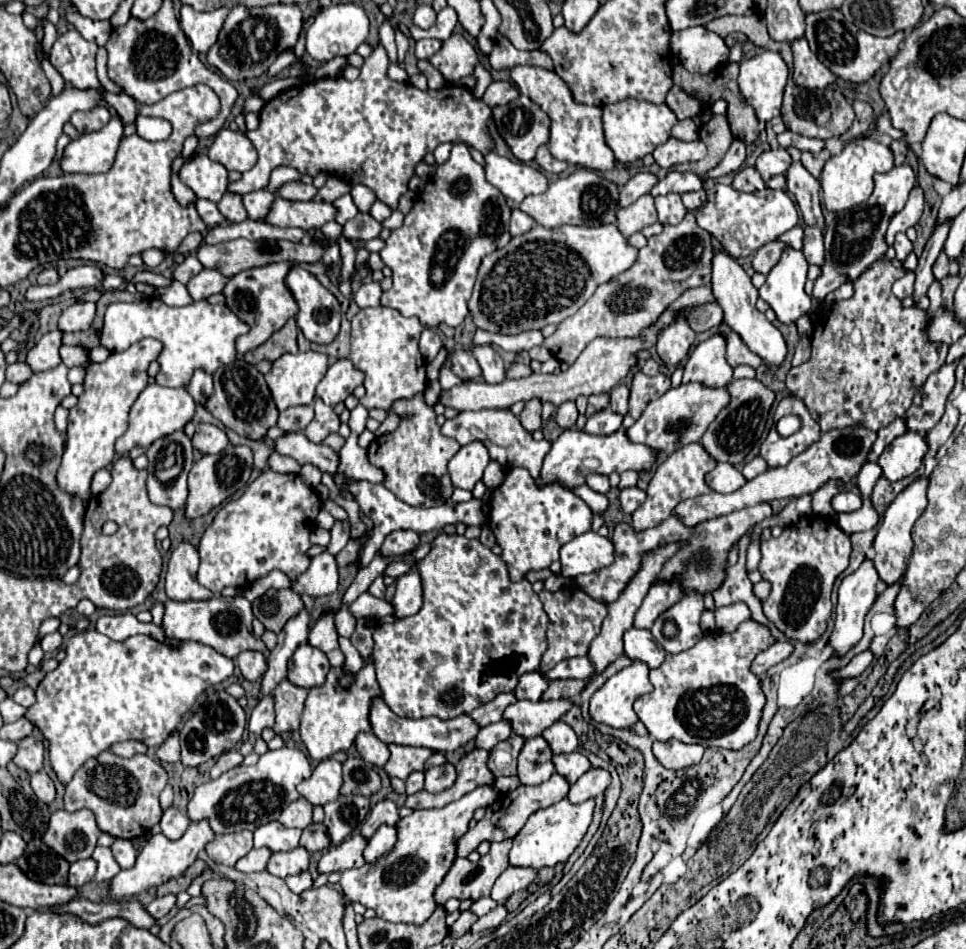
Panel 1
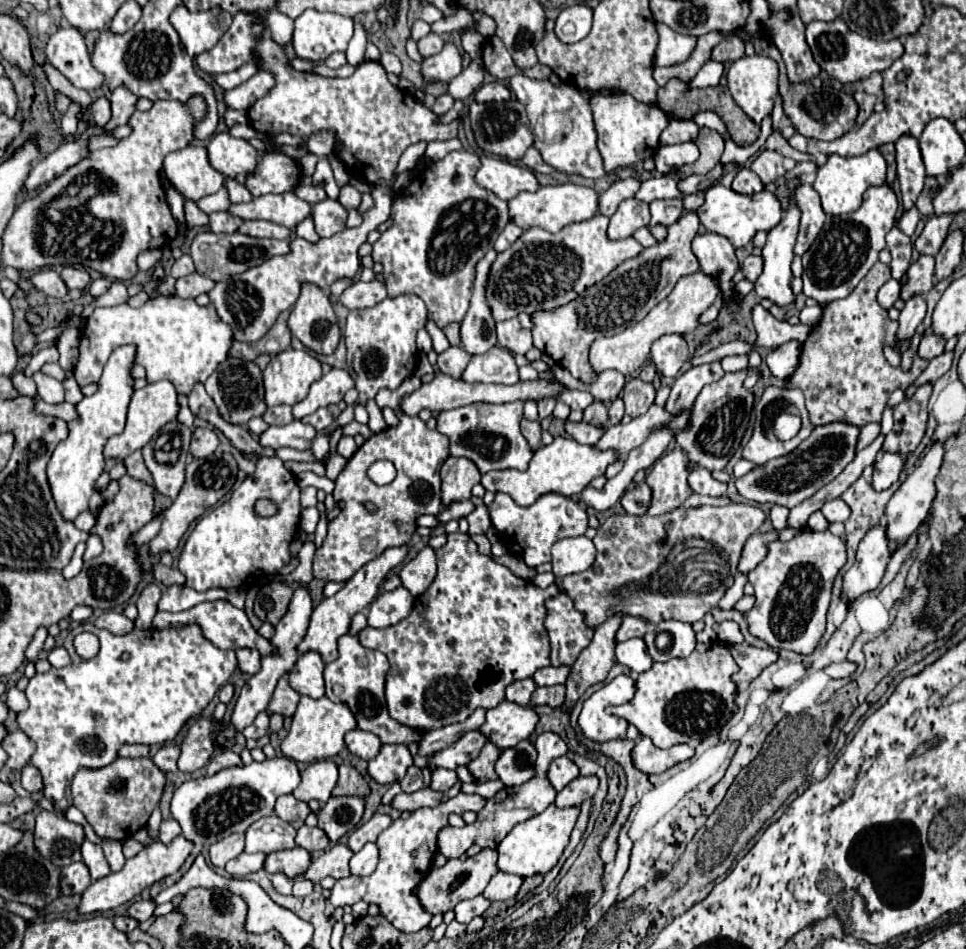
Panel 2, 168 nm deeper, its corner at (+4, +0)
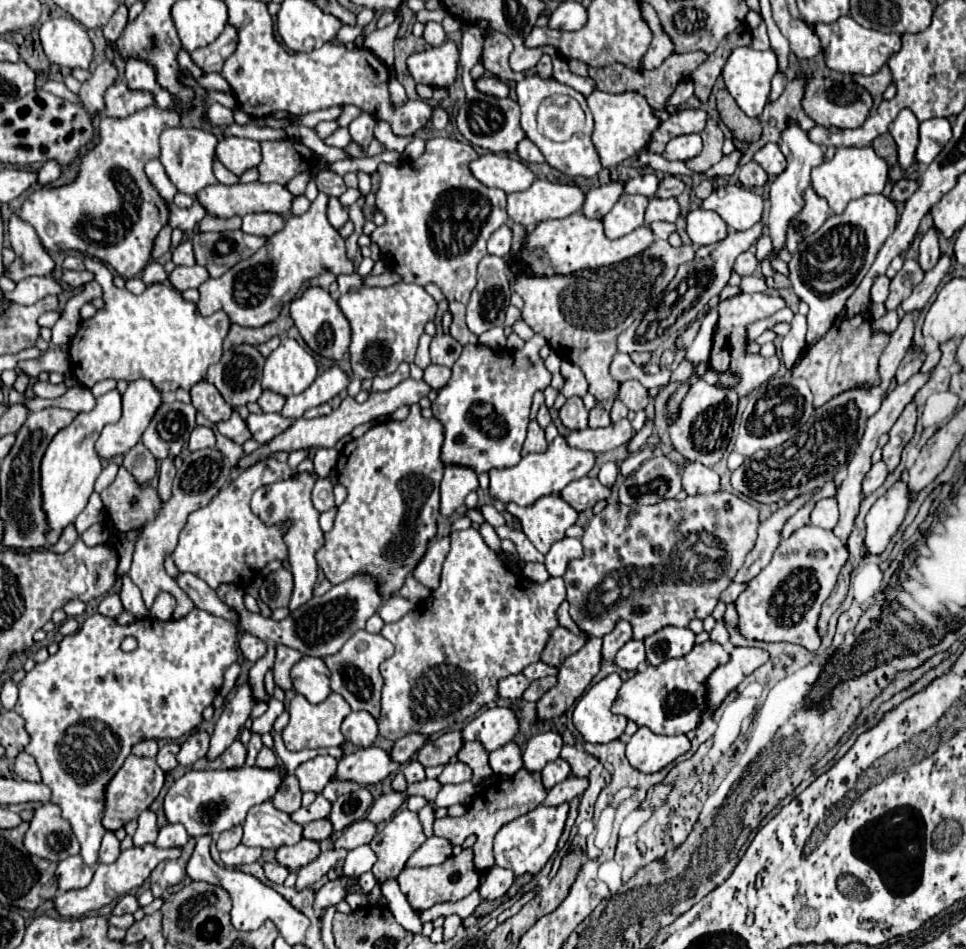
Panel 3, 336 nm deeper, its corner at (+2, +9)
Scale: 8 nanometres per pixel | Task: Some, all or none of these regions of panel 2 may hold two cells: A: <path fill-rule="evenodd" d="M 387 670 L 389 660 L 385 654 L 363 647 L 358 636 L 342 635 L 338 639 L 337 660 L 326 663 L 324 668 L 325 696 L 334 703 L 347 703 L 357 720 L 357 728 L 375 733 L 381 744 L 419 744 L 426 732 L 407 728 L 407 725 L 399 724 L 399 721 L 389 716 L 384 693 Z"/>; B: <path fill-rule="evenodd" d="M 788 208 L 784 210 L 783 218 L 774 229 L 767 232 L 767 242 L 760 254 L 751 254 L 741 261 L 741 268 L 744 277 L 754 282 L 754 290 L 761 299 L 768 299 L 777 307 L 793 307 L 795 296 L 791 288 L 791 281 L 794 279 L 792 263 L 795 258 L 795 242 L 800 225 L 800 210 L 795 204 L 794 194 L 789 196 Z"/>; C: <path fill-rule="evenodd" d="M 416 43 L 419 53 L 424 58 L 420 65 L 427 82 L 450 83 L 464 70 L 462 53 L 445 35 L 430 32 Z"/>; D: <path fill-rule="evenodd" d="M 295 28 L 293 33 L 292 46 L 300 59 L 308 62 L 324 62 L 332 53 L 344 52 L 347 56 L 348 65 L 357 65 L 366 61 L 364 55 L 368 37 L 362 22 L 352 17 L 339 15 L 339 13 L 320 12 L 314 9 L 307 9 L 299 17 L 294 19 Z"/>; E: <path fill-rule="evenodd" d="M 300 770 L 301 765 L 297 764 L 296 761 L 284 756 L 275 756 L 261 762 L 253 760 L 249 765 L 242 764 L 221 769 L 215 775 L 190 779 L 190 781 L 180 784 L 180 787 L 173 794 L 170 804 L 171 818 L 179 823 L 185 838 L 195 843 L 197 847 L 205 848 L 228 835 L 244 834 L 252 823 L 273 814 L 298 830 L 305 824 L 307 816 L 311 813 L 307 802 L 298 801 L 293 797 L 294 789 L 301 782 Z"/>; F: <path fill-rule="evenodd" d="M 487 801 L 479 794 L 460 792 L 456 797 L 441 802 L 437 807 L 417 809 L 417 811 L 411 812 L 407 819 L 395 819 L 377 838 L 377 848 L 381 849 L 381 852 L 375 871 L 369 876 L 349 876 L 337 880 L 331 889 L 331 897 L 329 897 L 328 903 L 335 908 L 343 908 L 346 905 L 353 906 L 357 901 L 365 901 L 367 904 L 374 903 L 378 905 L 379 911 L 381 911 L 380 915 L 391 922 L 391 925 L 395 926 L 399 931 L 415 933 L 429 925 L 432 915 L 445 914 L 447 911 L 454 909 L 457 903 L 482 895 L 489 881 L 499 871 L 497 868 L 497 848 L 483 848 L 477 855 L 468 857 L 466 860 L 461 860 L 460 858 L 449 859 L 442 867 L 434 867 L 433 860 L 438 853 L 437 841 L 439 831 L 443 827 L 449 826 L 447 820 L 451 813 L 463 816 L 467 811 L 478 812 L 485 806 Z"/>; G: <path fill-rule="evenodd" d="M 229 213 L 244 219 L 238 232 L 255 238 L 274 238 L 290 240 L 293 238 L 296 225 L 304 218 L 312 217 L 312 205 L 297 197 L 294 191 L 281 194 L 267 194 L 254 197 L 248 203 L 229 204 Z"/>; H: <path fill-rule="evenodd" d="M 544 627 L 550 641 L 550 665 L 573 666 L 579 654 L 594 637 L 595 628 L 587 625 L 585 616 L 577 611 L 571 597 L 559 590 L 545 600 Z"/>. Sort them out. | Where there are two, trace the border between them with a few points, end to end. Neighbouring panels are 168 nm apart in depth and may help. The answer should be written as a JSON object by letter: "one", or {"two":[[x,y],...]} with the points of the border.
{"A":"one","B":{"two":[[761,253],[763,268],[754,282]]},"C":{"two":[[447,40],[438,52],[424,58]]},"D":{"two":[[356,21],[353,26],[353,33],[348,40],[348,45],[343,51]]},"E":{"two":[[292,794],[283,794],[276,800],[273,808],[274,813]]},"F":{"two":[[434,867],[419,882],[415,889],[415,895],[419,903],[432,914]]},"G":{"two":[[244,220],[271,220],[287,226],[293,231]]},"H":"one"}

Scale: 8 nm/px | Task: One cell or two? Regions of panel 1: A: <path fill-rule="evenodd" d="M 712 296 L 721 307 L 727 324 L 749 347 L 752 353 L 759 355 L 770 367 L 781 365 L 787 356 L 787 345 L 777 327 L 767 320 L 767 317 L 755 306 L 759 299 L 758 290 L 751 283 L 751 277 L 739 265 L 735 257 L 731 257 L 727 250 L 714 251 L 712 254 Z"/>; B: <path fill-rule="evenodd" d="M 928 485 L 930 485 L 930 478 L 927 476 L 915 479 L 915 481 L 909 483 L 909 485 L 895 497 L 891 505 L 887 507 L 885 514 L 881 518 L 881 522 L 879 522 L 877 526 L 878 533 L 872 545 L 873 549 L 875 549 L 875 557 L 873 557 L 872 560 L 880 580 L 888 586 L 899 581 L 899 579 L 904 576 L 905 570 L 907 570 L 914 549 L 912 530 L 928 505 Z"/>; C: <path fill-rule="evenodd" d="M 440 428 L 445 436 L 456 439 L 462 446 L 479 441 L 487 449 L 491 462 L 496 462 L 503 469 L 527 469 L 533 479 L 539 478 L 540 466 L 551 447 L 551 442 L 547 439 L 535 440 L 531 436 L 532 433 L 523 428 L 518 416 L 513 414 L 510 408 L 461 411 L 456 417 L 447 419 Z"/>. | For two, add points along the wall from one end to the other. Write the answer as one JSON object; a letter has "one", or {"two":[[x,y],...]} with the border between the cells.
{"A":"one","B":"one","C":"one"}

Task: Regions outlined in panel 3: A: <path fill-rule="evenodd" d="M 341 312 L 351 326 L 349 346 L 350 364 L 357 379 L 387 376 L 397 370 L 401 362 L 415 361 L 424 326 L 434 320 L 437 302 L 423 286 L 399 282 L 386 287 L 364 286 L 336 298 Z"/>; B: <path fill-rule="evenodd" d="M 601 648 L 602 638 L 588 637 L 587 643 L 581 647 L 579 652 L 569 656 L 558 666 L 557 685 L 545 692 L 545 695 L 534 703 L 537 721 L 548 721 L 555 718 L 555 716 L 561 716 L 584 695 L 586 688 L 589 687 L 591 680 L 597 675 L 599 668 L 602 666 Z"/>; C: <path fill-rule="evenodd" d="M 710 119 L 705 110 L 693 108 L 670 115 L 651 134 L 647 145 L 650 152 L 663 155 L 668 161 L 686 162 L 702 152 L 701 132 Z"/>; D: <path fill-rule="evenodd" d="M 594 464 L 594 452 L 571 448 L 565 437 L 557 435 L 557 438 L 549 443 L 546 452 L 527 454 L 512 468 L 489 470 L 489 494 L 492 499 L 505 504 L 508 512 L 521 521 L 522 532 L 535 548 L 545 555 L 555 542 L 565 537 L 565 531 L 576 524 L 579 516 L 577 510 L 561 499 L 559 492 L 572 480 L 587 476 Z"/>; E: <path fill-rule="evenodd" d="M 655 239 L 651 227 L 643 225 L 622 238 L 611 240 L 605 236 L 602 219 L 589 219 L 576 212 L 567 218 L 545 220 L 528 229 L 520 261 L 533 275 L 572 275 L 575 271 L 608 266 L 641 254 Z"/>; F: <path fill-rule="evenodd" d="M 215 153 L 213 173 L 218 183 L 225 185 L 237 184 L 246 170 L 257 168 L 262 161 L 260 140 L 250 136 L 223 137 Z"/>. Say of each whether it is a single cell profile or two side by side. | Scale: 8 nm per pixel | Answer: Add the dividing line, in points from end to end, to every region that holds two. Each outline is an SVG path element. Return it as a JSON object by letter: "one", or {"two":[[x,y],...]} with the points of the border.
{"A":"one","B":"one","C":{"two":[[699,134],[676,135],[664,147],[662,154]]},"D":{"two":[[558,494],[548,493],[527,506],[511,502],[506,505]]},"E":"one","F":{"two":[[216,159],[228,169],[239,177]]}}

